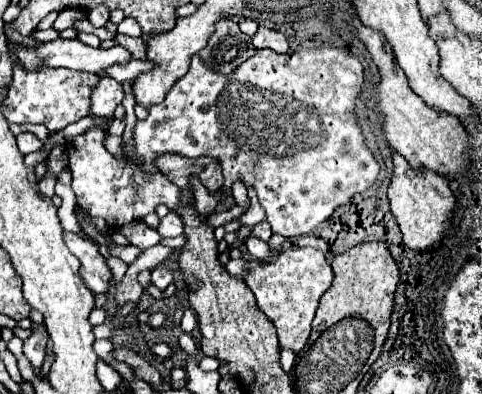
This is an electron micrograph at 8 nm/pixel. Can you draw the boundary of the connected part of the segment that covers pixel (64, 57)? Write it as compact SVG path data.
M55 38L51 42L43 42L39 46L19 46L17 48L17 60L25 70L37 70L43 66L49 68L69 68L69 70L81 70L81 72L103 72L107 66L111 64L125 64L127 60L131 60L131 54L123 48L123 46L113 46L109 50L103 48L91 48L83 42L79 42L77 38L73 40L63 40L63 38Z

